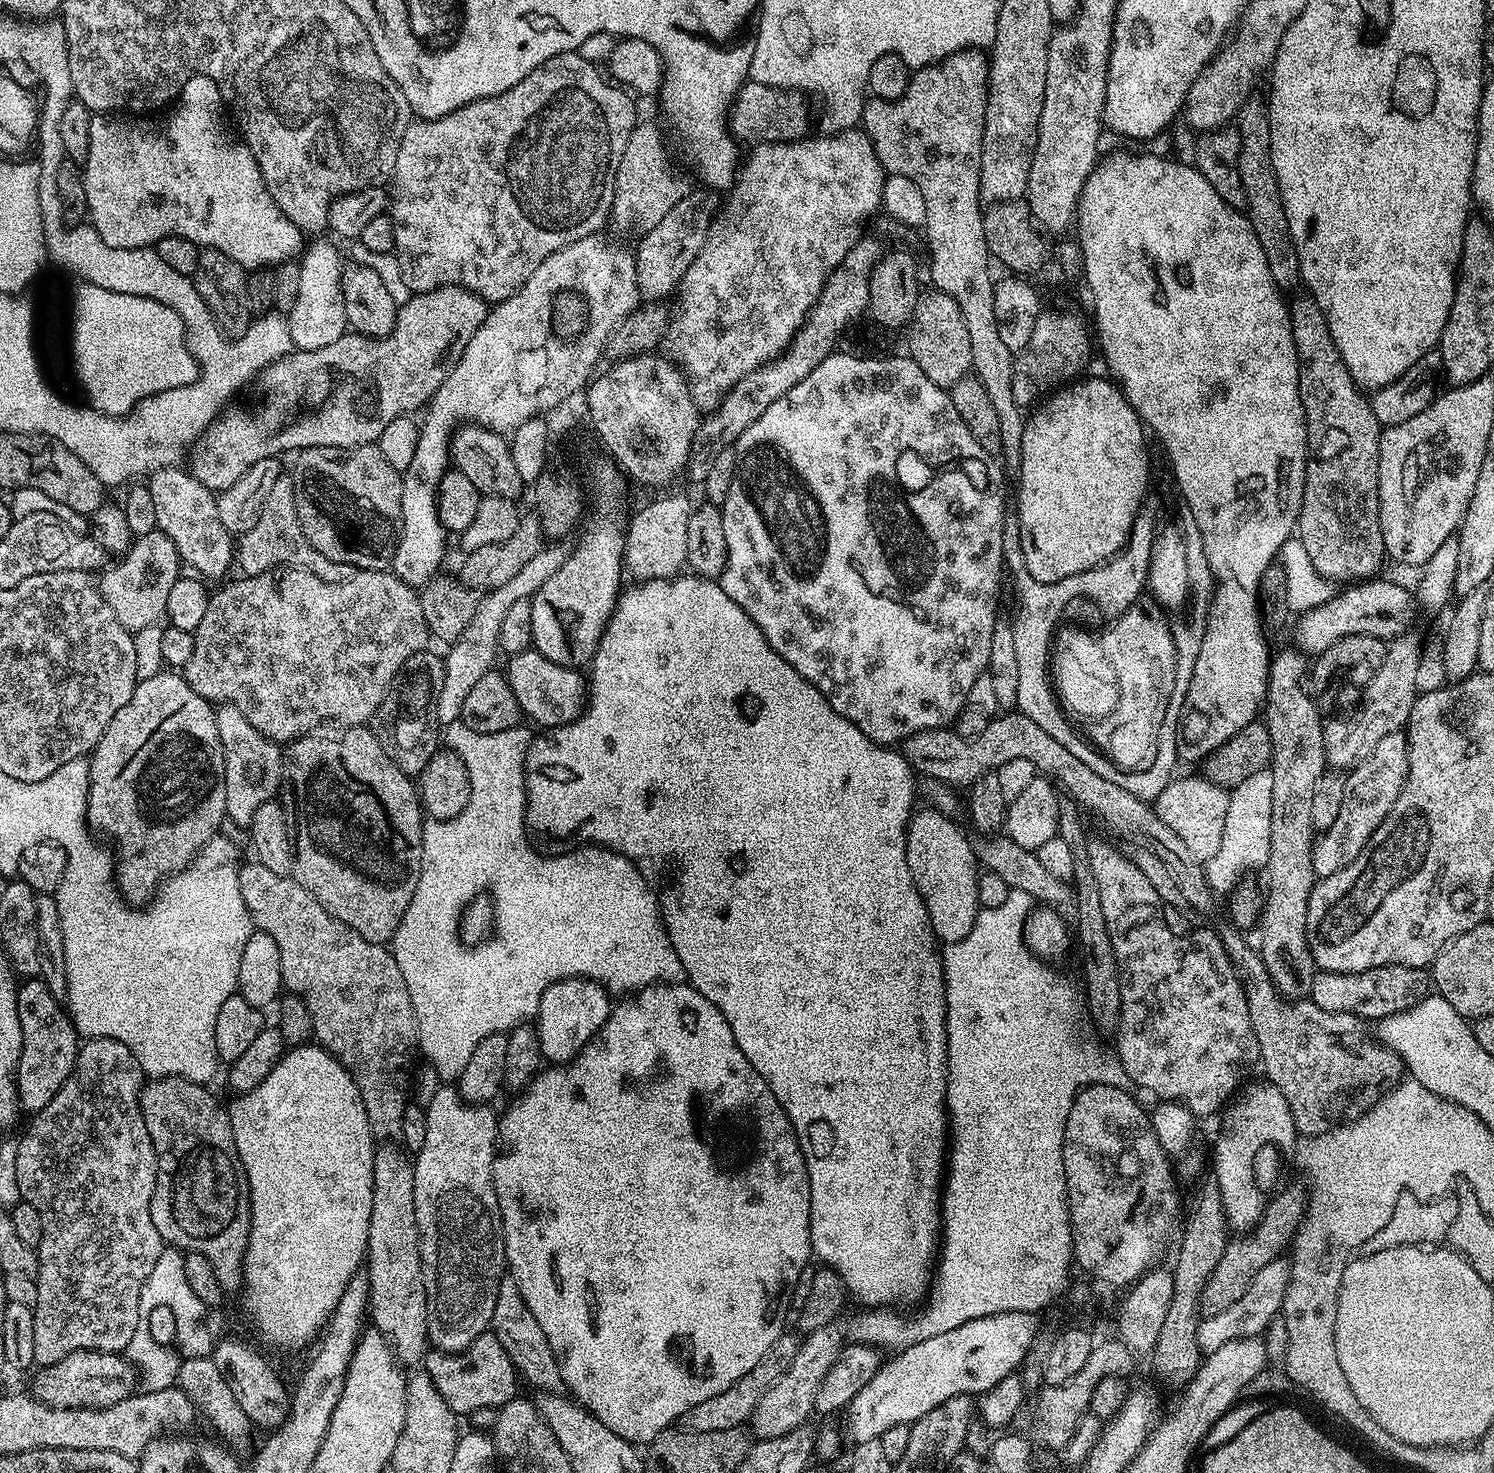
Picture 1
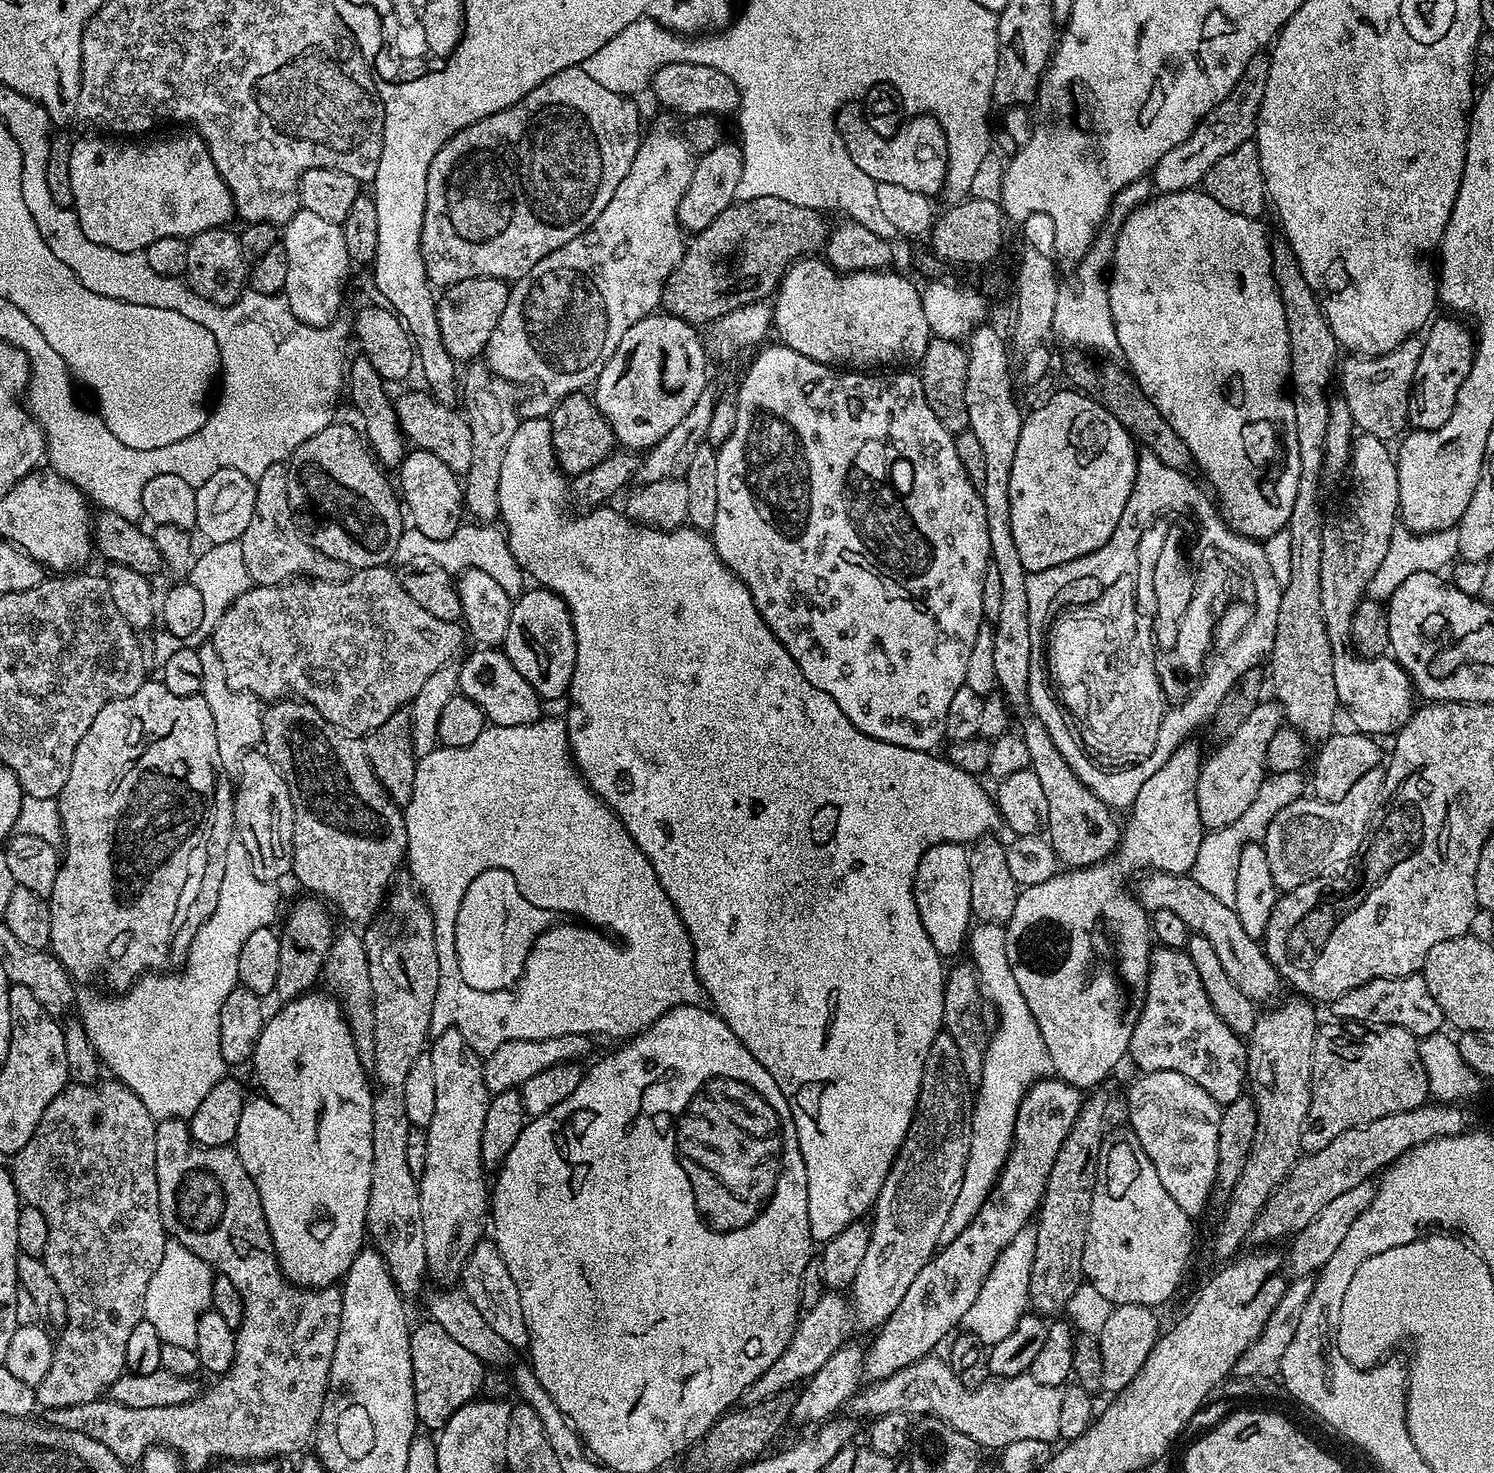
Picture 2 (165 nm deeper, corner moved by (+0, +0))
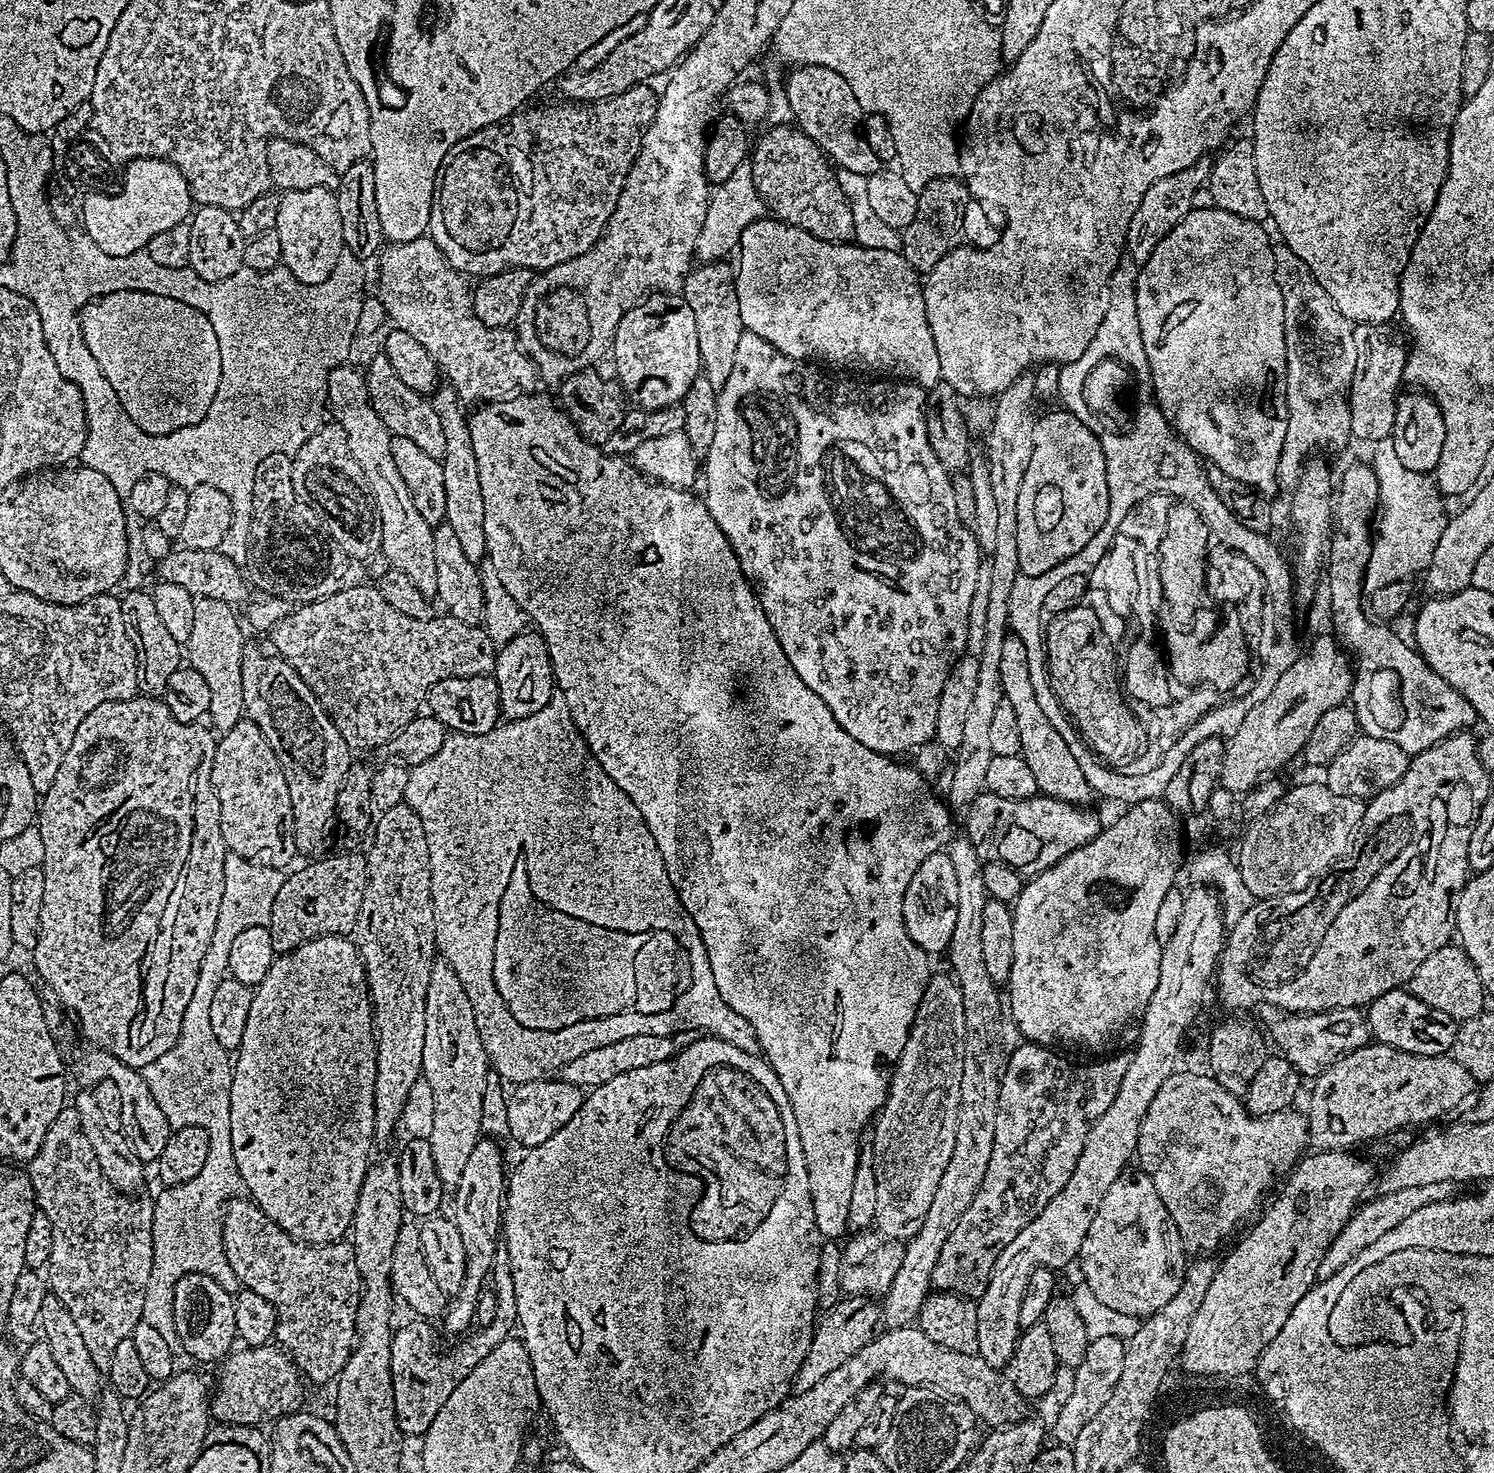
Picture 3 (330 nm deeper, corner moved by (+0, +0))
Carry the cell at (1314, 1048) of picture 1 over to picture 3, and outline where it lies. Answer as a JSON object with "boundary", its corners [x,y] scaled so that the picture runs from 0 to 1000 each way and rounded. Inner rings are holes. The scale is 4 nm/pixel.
{"boundary":[[[916,707],[913,711],[896,717],[891,724],[880,731],[878,747],[874,752],[876,758],[876,775],[881,781],[905,781],[907,777],[921,774],[923,771],[931,772],[932,768],[948,767],[950,763],[959,763],[972,755],[983,743],[987,742],[989,734],[971,716],[965,717],[950,717]]]}

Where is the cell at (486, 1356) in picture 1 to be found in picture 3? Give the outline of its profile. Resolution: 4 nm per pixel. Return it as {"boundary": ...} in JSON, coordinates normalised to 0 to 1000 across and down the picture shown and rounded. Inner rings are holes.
{"boundary":[[[335,870],[332,874],[332,894],[325,900],[322,904],[317,904],[310,908],[305,908],[303,912],[299,912],[298,908],[294,904],[288,902],[287,897],[284,895],[276,895],[274,899],[264,902],[262,906],[261,915],[262,933],[262,943],[264,944],[264,959],[266,965],[268,976],[283,976],[288,971],[288,965],[296,955],[299,955],[299,949],[304,946],[307,938],[333,914],[333,911],[341,909],[340,904],[346,901],[345,882],[344,873],[341,870]],[[319,904],[319,905],[318,905]],[[317,906],[317,907],[316,907]],[[295,907],[295,908],[295,908]],[[311,909],[311,910],[311,910]]]}

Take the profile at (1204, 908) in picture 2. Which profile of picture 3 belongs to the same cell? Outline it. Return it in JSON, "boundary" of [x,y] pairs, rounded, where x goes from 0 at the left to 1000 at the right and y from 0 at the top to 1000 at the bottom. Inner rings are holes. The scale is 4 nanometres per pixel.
{"boundary":[[[891,684],[889,687],[863,687],[849,686],[845,697],[854,708],[853,714],[870,727],[871,731],[884,730],[896,717],[913,711],[917,707],[914,688],[909,684]]]}

